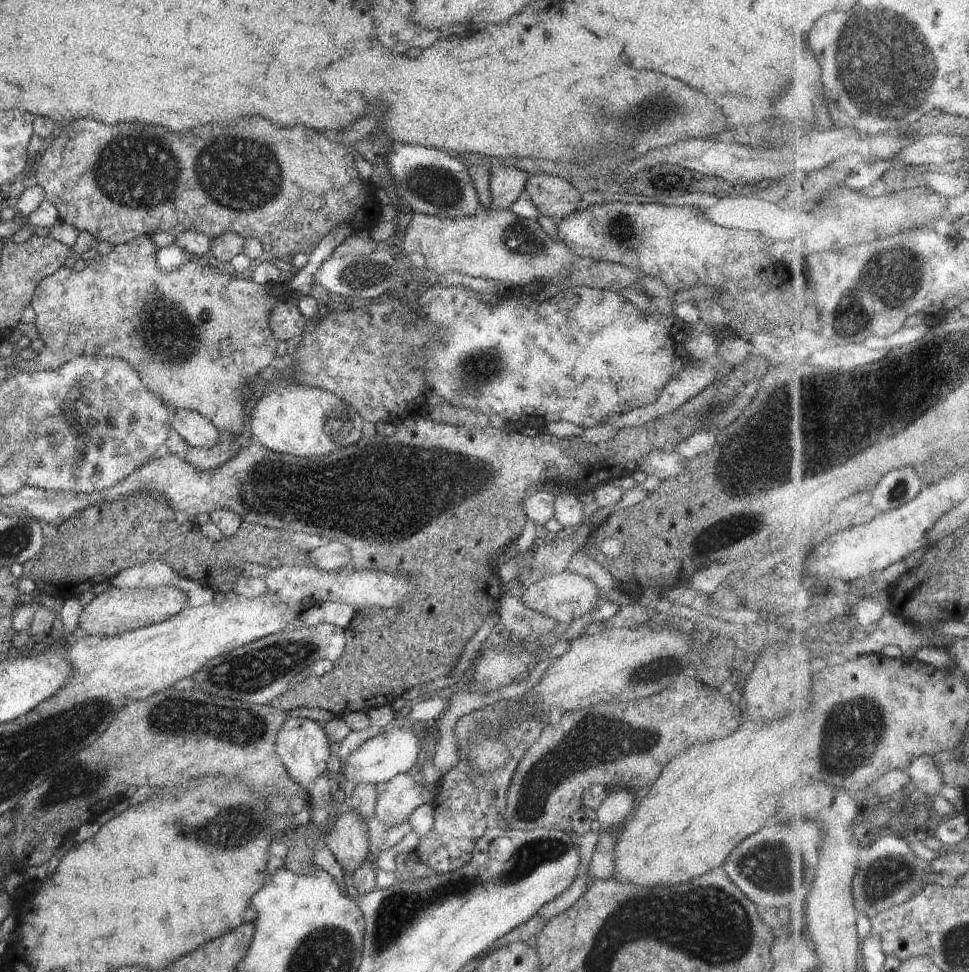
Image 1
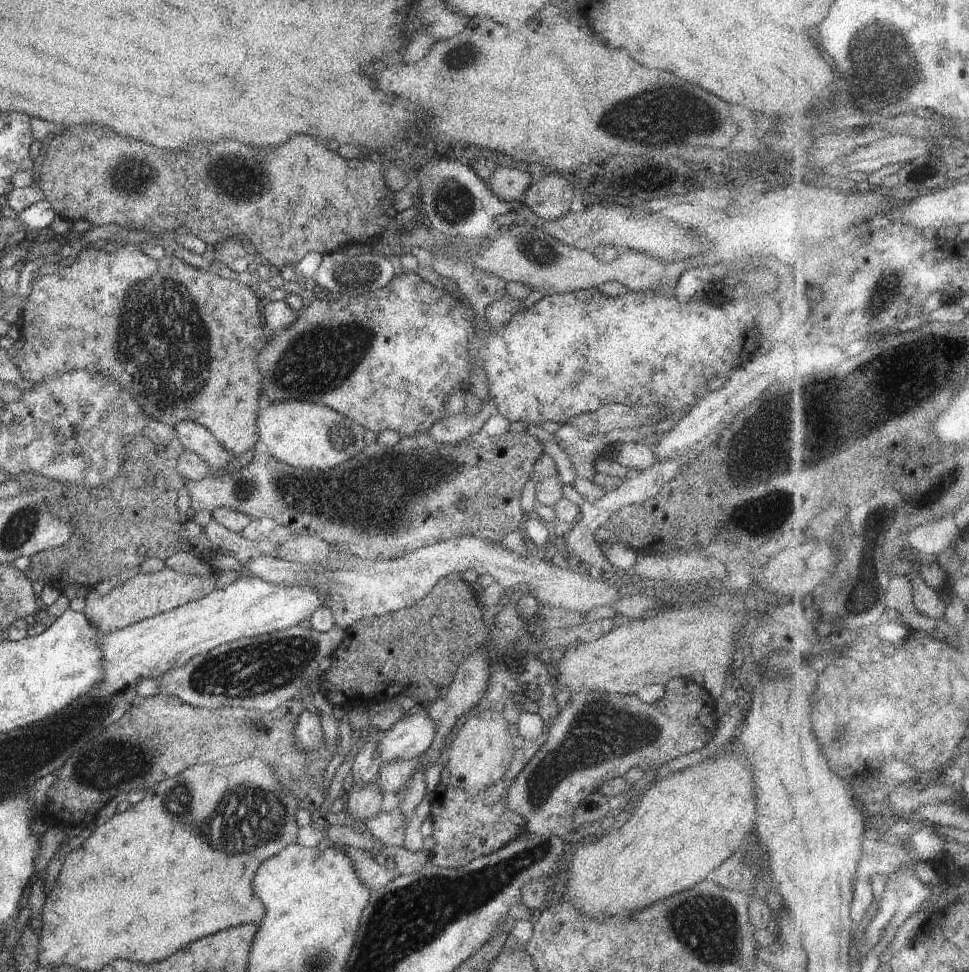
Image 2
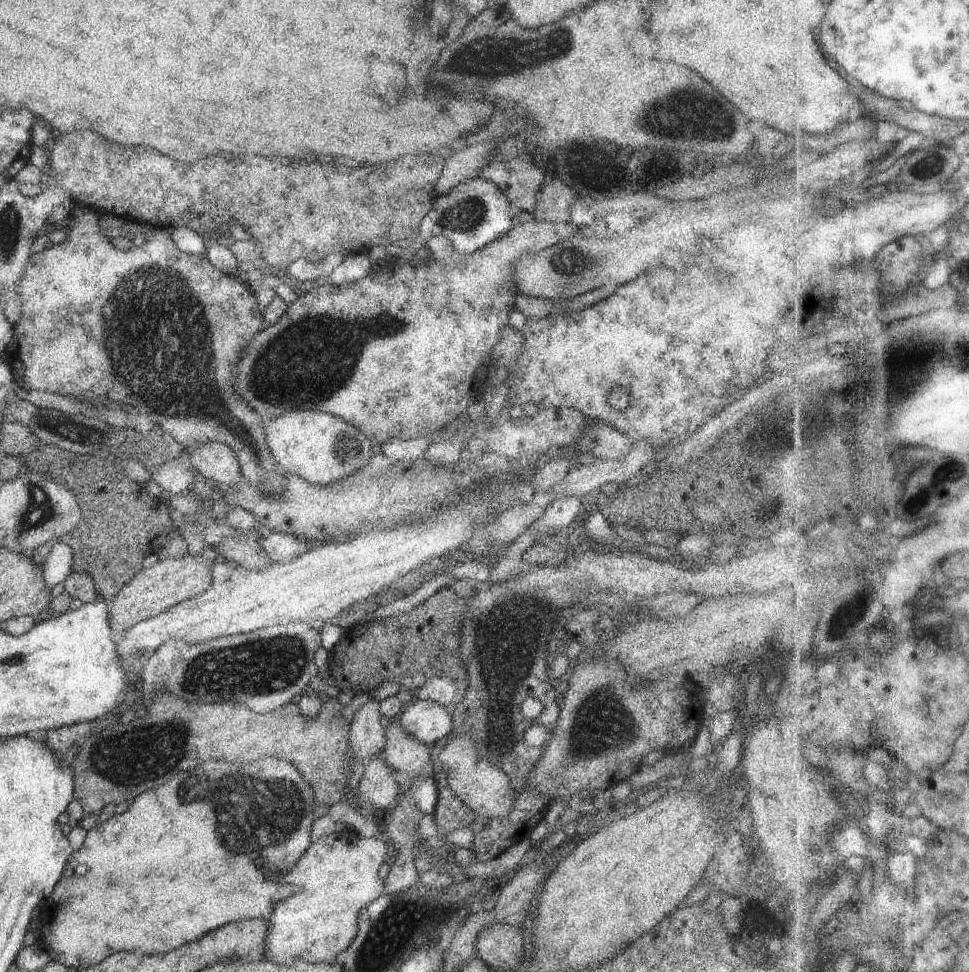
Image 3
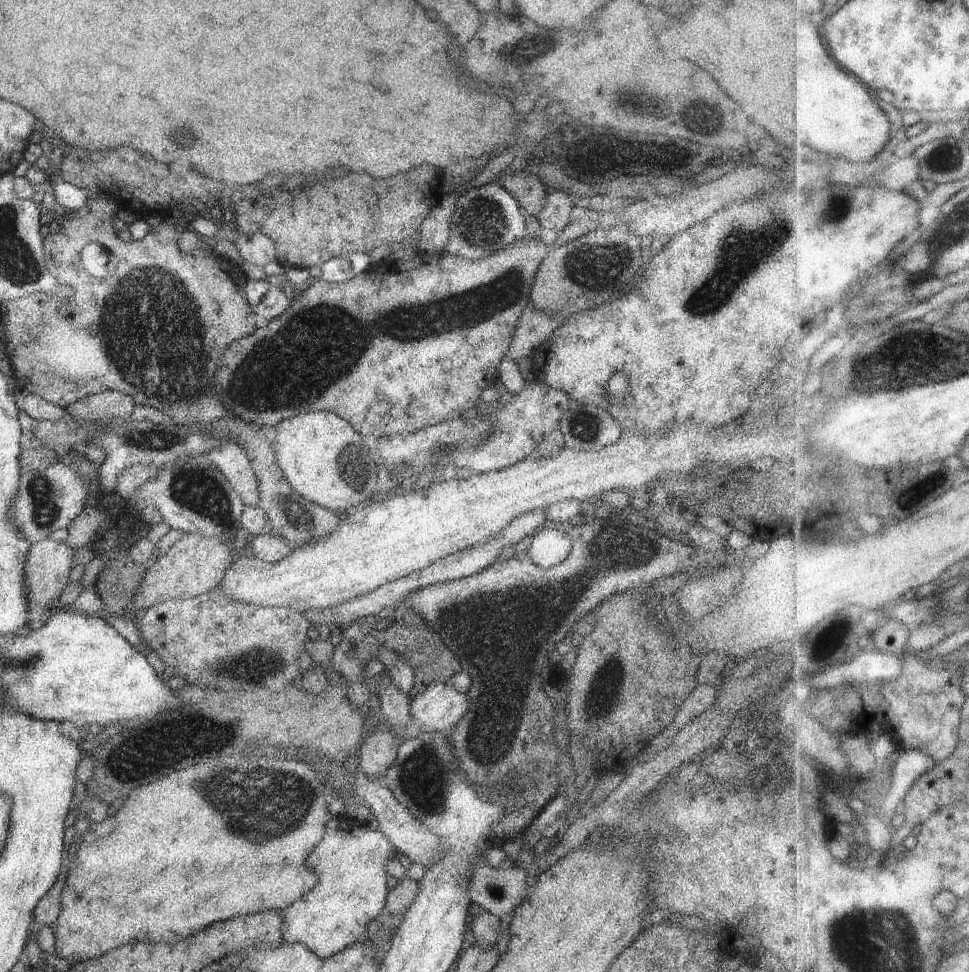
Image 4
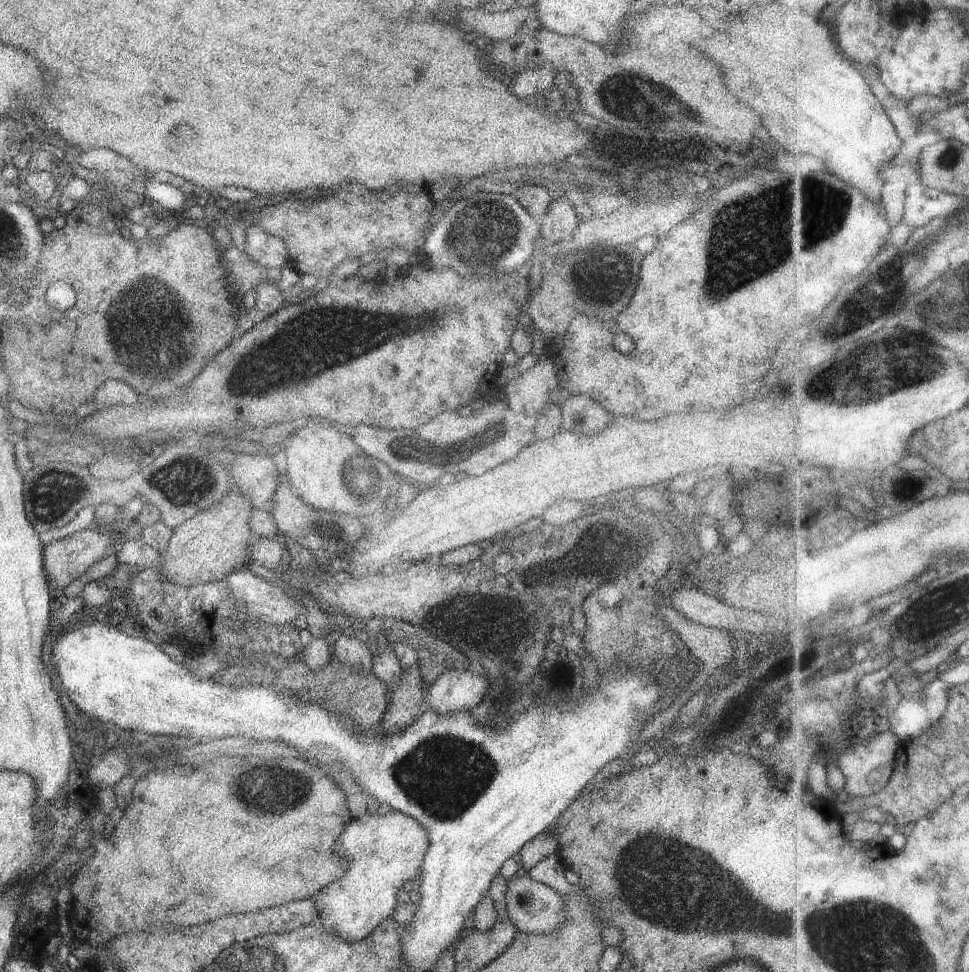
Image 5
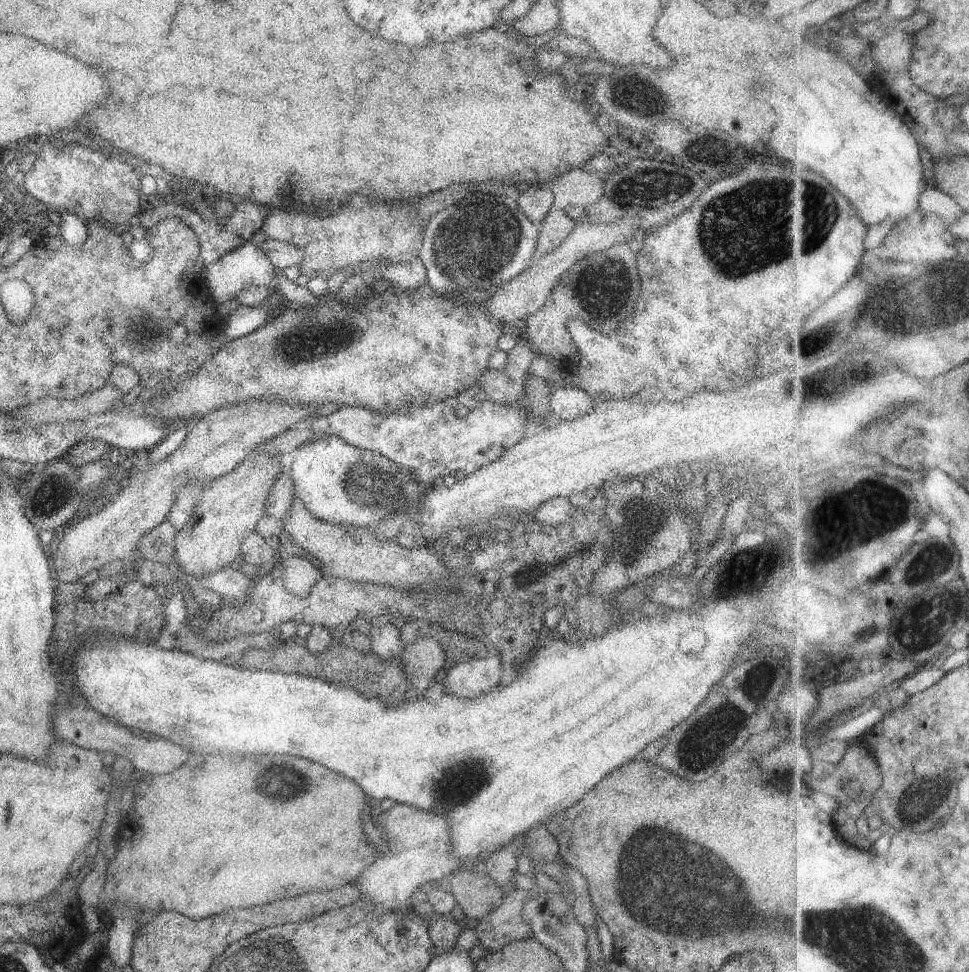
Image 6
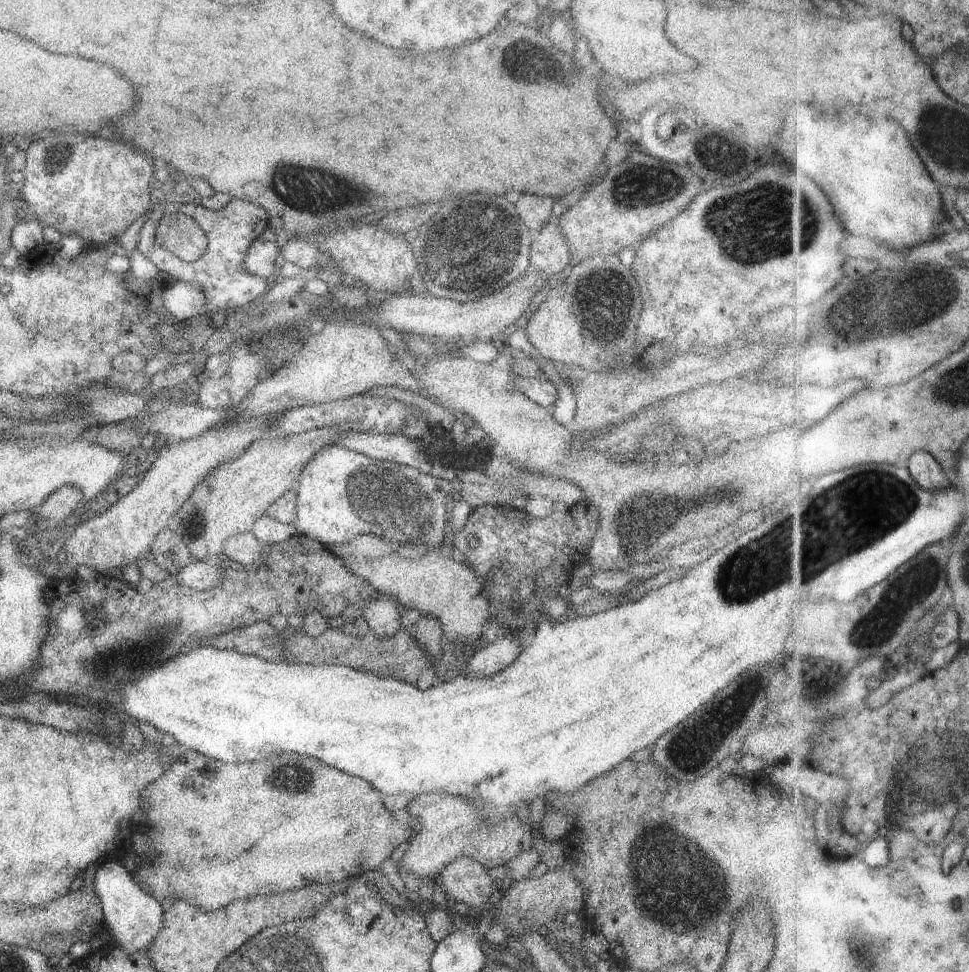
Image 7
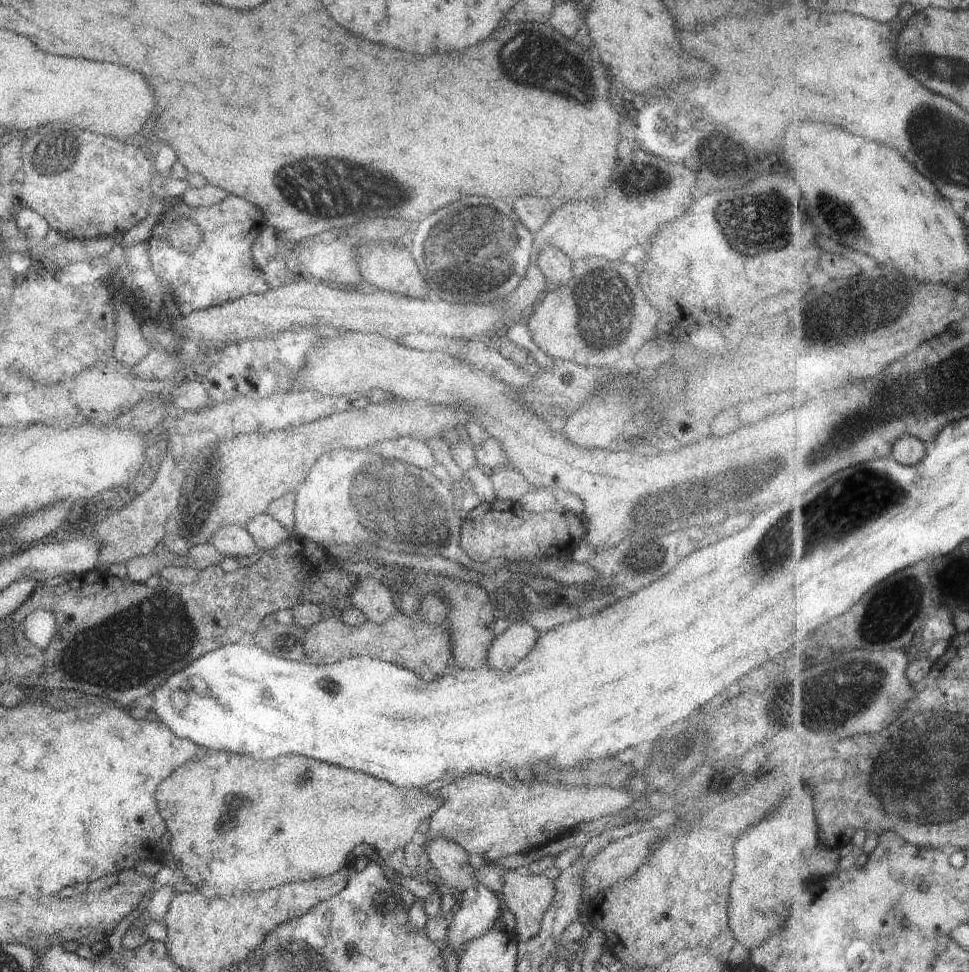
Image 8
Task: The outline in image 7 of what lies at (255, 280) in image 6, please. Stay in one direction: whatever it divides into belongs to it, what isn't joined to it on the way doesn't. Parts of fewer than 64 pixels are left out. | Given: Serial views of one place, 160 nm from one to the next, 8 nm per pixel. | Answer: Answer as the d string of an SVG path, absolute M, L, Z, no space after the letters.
M269 227L248 249L248 254L244 257L244 266L250 274L272 282L274 265L282 258L283 252L278 246L275 232Z

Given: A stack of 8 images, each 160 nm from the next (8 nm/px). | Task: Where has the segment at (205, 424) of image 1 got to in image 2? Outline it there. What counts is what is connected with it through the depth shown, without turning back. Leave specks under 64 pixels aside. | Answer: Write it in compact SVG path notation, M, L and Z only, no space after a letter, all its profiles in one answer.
M192 420L178 422L175 430L184 449L198 454L200 460L204 460L204 464L208 464L212 472L225 468L235 458L231 452L216 442L216 438L204 426Z

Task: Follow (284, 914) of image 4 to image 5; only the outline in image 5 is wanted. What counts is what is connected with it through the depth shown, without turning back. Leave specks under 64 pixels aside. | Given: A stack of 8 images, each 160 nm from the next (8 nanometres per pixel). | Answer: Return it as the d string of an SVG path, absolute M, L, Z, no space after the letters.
M391 810L385 815L365 813L352 819L333 844L333 852L346 862L344 876L310 898L317 908L318 920L314 924L349 943L366 938L375 926L391 916L398 904L396 894L404 882L418 878L427 850L422 825L400 811Z

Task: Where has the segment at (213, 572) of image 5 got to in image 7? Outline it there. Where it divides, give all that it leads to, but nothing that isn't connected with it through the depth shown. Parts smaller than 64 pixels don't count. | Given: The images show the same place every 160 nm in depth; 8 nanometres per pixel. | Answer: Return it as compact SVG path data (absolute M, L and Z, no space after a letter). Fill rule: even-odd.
M324 428L292 438L288 436L276 440L258 440L250 444L242 458L214 470L175 515L175 531L182 538L189 555L196 558L196 561L221 562L224 540L234 534L251 532L256 520L263 518L272 503L292 488L294 480L298 474L302 474L312 454L330 444L330 438L334 434L336 428ZM228 502L232 502L230 509L226 506Z

